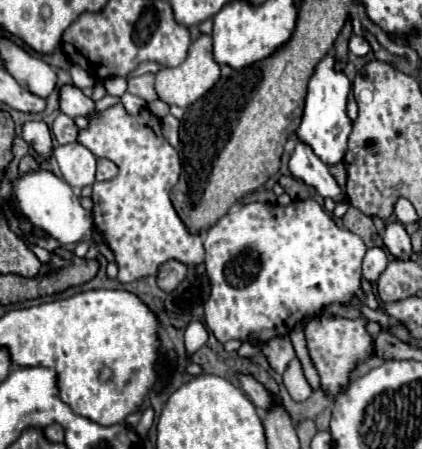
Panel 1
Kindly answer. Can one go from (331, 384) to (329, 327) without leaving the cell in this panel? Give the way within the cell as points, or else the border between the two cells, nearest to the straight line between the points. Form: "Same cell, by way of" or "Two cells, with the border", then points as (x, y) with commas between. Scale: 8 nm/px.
Same cell, by way of (346, 354), (337, 352)

